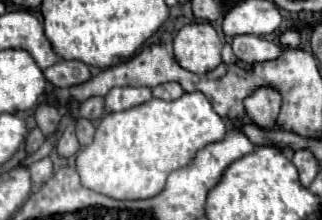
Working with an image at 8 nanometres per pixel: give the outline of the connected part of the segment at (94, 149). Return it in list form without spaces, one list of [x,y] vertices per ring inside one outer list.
[[[183,94],[175,102],[151,98],[141,106],[133,106],[121,112],[109,112],[97,126],[93,142],[77,154],[77,172],[81,176],[81,184],[93,192],[105,194],[115,200],[143,200],[153,198],[163,192],[167,184],[167,176],[173,170],[187,166],[197,150],[201,150],[209,142],[217,142],[225,136],[227,126],[213,110],[209,100],[203,94]]]

